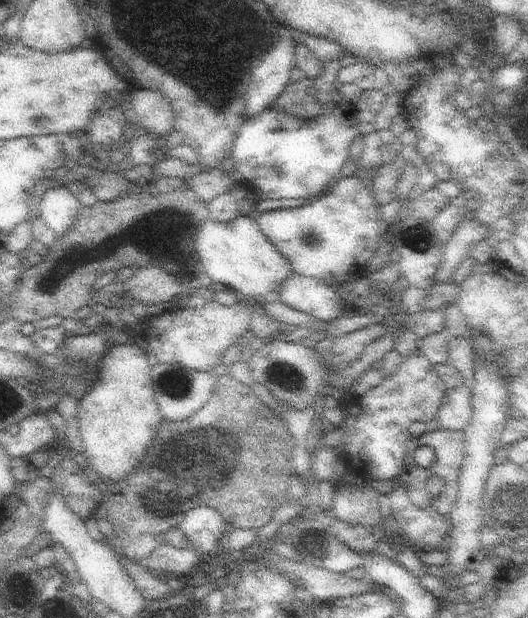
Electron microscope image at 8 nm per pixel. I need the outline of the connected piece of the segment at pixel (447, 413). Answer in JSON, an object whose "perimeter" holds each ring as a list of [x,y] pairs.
{"perimeter":[[[461,385],[455,389],[445,389],[443,403],[437,411],[437,421],[441,429],[449,431],[465,431],[473,417],[473,395],[471,389]]]}

